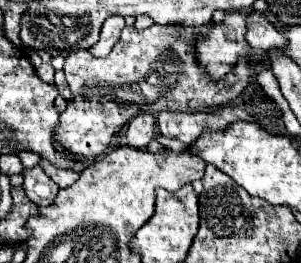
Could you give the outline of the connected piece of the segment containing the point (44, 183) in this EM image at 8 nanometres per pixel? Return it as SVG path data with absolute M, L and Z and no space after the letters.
M36 165L30 171L24 171L24 193L36 203L36 205L50 205L54 197L58 195L58 187L52 185L52 179L42 173L42 169Z

